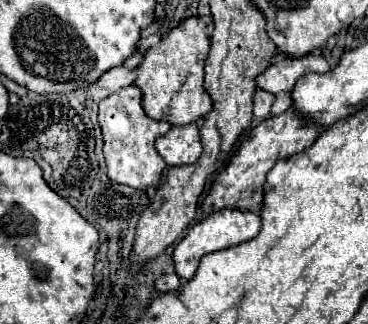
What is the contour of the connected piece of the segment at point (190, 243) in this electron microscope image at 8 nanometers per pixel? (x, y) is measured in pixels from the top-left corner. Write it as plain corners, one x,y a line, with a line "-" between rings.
225,208
225,210
217,210
213,212
211,216
207,216
205,220
201,220
199,224
195,224
187,236
175,246
175,252
173,252
173,262
175,262
175,272
179,278
183,280
191,280
197,266
199,266
199,260
209,254
209,252
215,252
215,250
223,250
223,248
229,248
229,246
237,246
241,242
247,242
251,238
255,238
259,234
259,228
261,228
261,216
257,212
249,212
249,210
235,210
235,208

